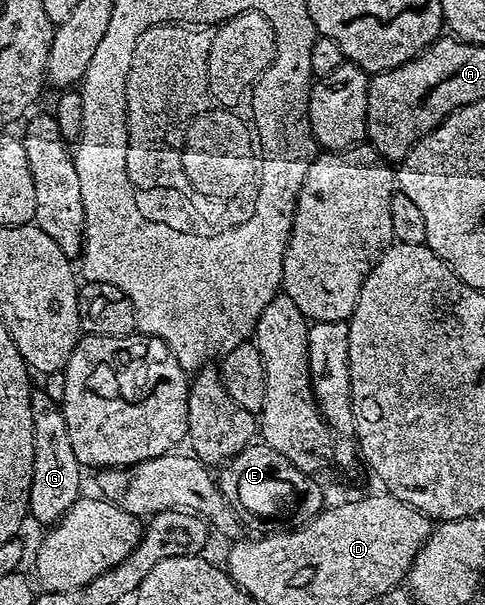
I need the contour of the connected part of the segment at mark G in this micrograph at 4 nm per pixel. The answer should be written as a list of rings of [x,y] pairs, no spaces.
[[[42,387],[35,388],[31,392],[30,402],[32,403],[34,462],[28,513],[31,518],[35,517],[42,527],[49,527],[68,512],[72,503],[78,501],[83,492],[84,466],[76,459],[76,451],[72,451],[72,438],[68,435],[68,423],[64,423],[61,404],[49,397]]]

